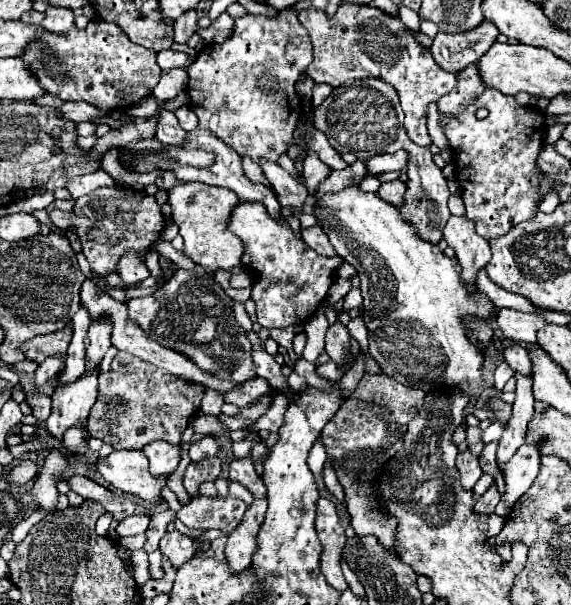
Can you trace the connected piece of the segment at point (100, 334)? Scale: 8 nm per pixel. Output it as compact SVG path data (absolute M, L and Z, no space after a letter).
M95 317L95 321L91 321L89 341L91 341L91 345L87 347L87 361L89 363L87 363L85 373L99 369L103 355L111 347L111 321L107 321L107 317Z

